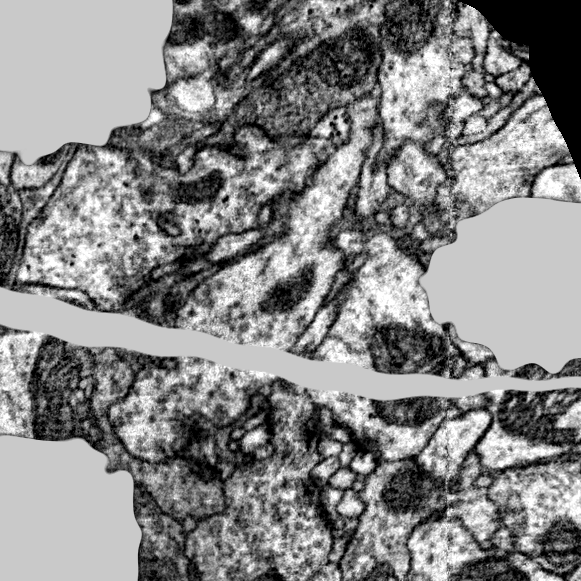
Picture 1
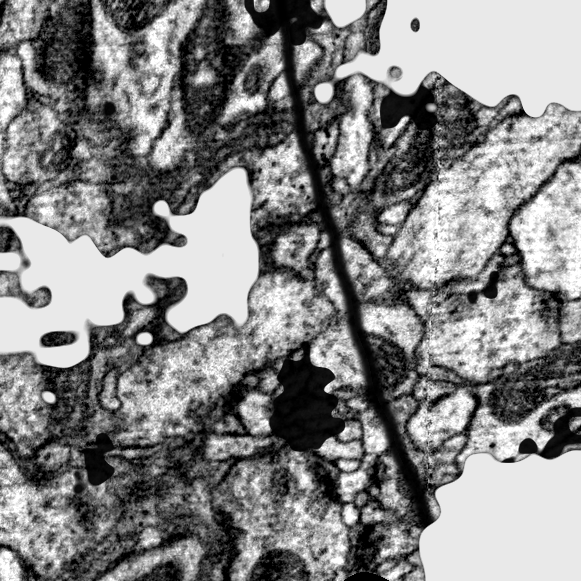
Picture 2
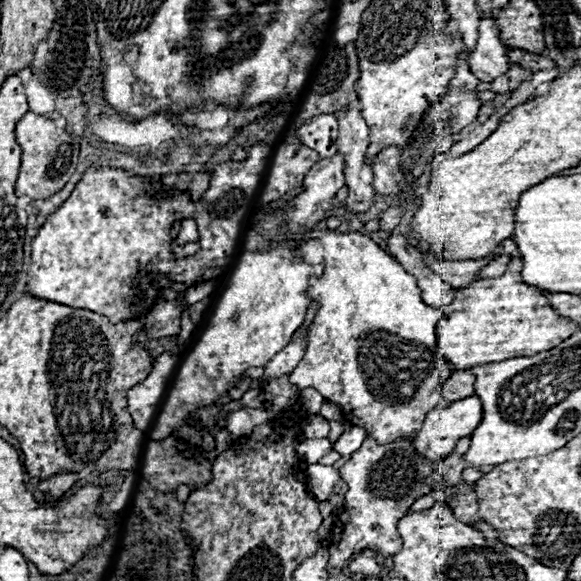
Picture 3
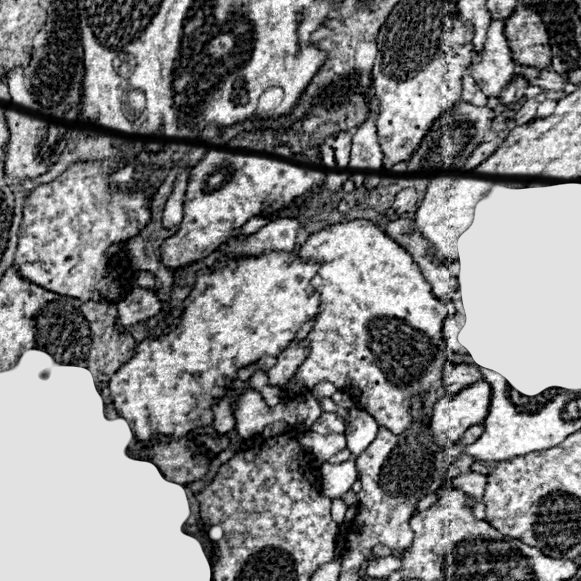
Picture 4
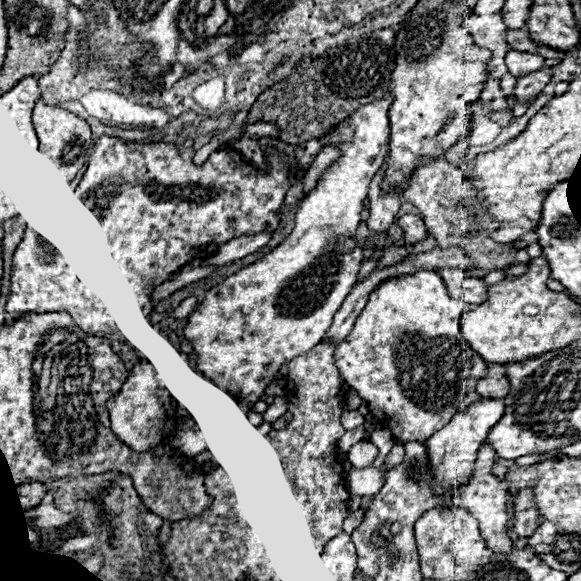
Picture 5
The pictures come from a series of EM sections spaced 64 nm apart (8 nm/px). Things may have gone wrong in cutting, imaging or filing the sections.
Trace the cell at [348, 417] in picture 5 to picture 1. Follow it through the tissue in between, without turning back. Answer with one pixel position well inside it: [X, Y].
[328, 448]

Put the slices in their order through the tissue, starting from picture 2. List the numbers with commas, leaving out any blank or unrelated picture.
2, 4, 3, 1, 5

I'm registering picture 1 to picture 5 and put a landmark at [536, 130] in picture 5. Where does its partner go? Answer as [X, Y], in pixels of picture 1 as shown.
[521, 125]

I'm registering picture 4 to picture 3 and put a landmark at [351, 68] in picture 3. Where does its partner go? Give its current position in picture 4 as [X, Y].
[368, 88]

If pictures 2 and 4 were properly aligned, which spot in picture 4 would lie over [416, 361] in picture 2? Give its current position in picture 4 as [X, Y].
[437, 344]

